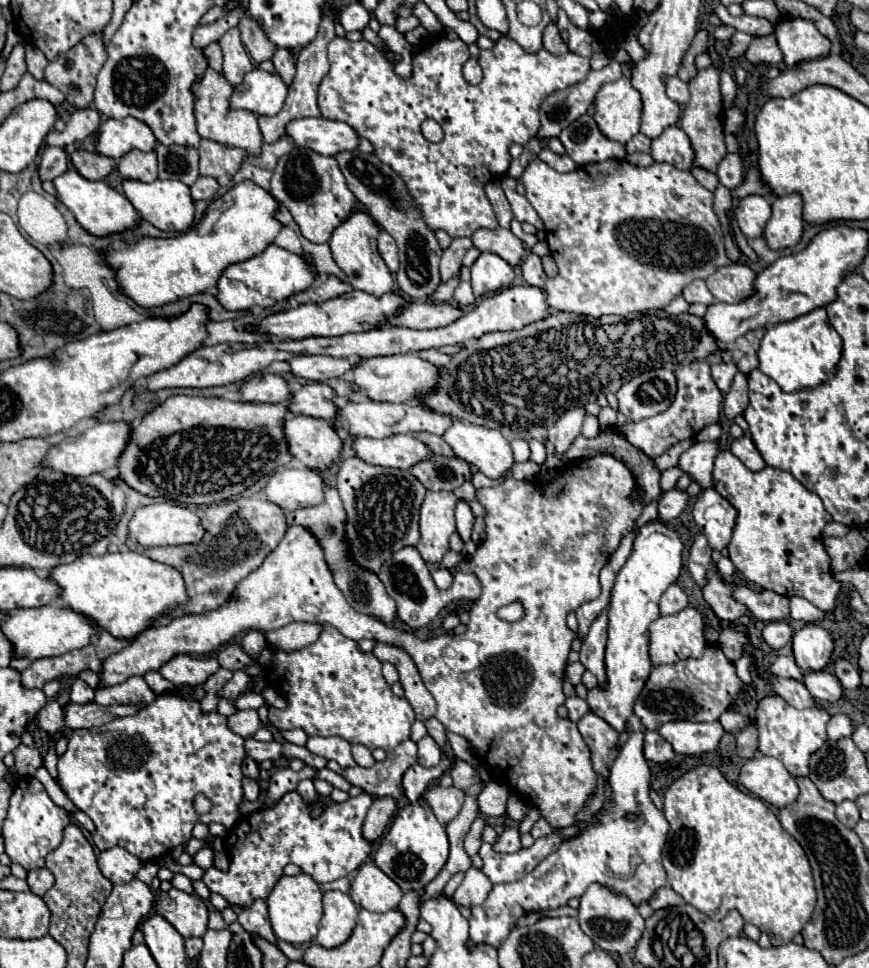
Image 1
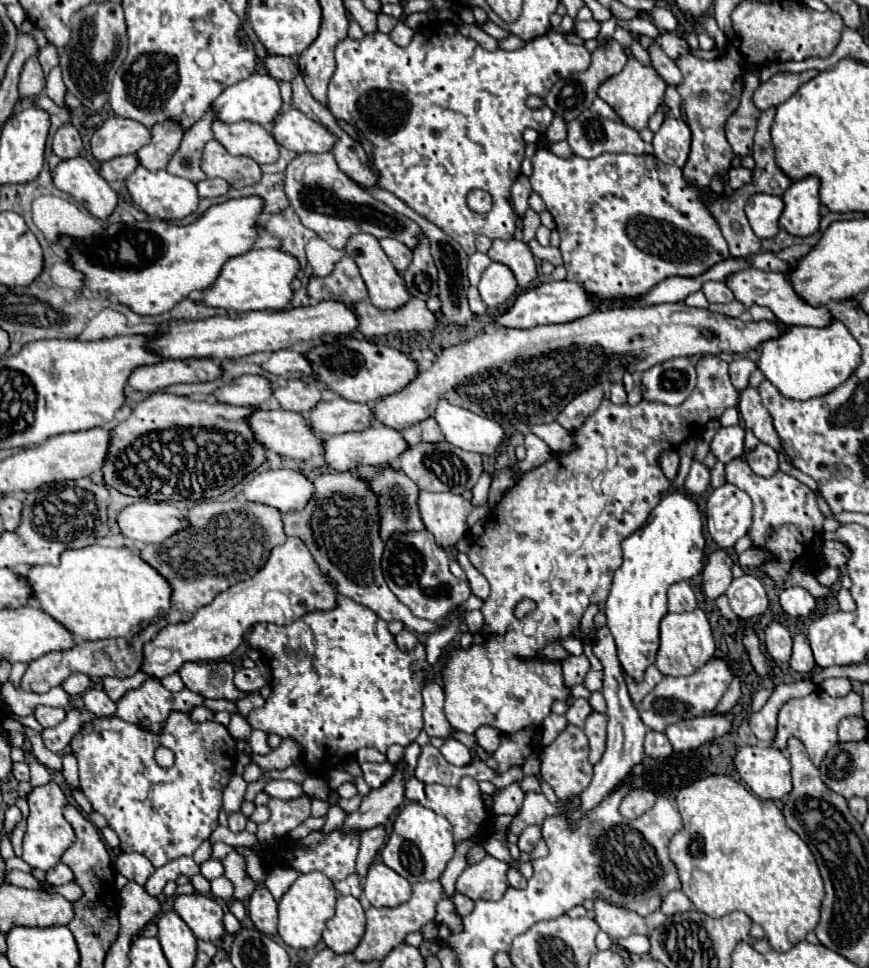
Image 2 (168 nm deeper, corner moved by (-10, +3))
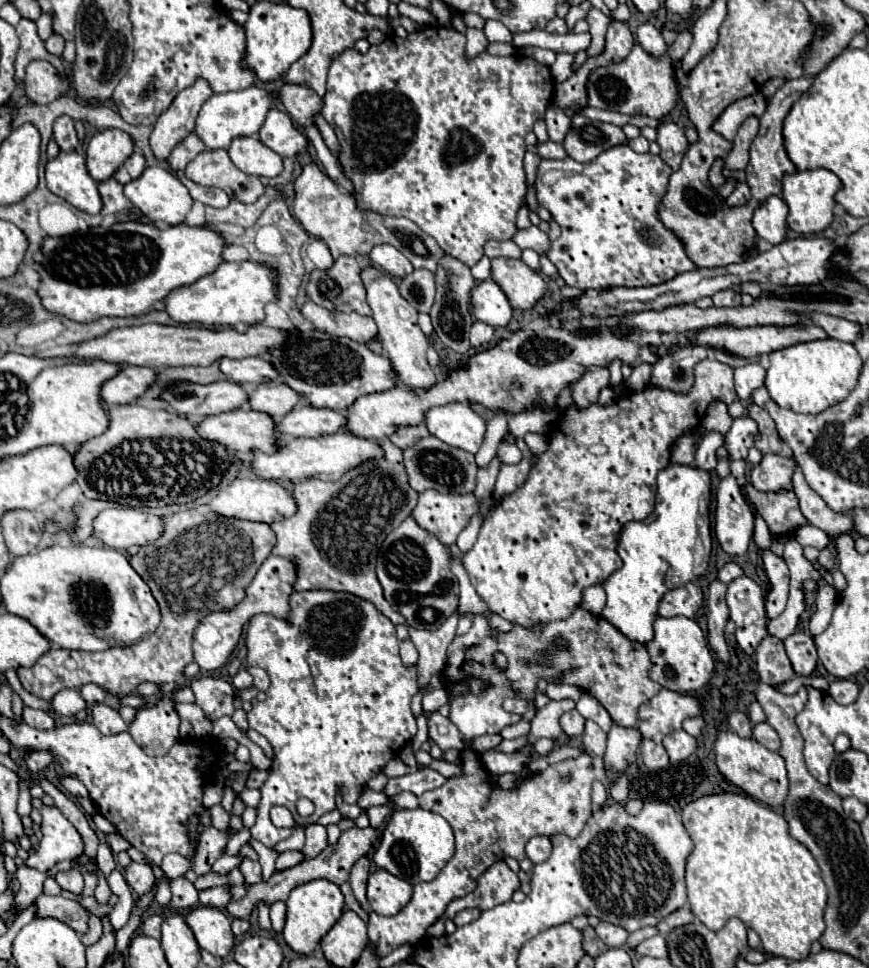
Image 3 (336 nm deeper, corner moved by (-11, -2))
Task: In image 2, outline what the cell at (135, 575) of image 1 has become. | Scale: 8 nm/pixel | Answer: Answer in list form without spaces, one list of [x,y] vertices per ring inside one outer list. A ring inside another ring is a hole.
[[[88,545],[82,549],[66,549],[60,555],[60,565],[34,565],[24,575],[24,581],[32,587],[34,603],[46,611],[54,621],[64,625],[76,639],[98,641],[110,637],[134,637],[142,625],[150,623],[156,617],[162,617],[170,609],[170,595],[172,589],[168,581],[154,571],[146,561],[140,559],[128,547],[112,549],[100,545]]]

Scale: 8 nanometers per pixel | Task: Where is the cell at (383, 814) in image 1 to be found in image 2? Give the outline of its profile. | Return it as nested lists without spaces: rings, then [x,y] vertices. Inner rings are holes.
[[[376,827],[376,829],[362,833],[362,841],[360,841],[360,849],[358,849],[358,861],[356,861],[356,873],[360,879],[366,877],[366,871],[370,867],[372,859],[376,857],[376,853],[382,849],[384,839],[386,839],[384,827]]]

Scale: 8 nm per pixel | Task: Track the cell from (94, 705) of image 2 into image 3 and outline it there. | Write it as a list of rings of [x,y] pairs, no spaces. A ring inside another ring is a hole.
[[[93,704],[91,706],[91,716],[93,724],[103,732],[103,734],[117,734],[127,730],[125,720],[119,716],[119,712],[107,704]]]

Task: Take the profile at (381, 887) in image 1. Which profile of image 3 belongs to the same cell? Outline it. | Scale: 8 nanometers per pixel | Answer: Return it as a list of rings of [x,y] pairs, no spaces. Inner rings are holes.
[[[375,870],[367,882],[367,902],[381,916],[397,914],[413,894],[413,886],[387,870]]]

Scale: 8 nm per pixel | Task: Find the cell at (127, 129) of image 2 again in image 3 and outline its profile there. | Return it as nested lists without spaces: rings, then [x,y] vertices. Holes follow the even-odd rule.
[[[101,130],[87,146],[87,170],[101,182],[113,176],[113,172],[133,154],[135,140],[123,130]]]

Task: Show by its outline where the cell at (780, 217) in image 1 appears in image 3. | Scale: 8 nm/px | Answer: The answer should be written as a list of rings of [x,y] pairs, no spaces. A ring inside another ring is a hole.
[[[807,170],[807,172],[795,172],[783,178],[783,200],[789,206],[787,226],[795,230],[797,234],[819,234],[823,232],[831,220],[833,220],[833,196],[841,188],[839,178],[829,170]]]

